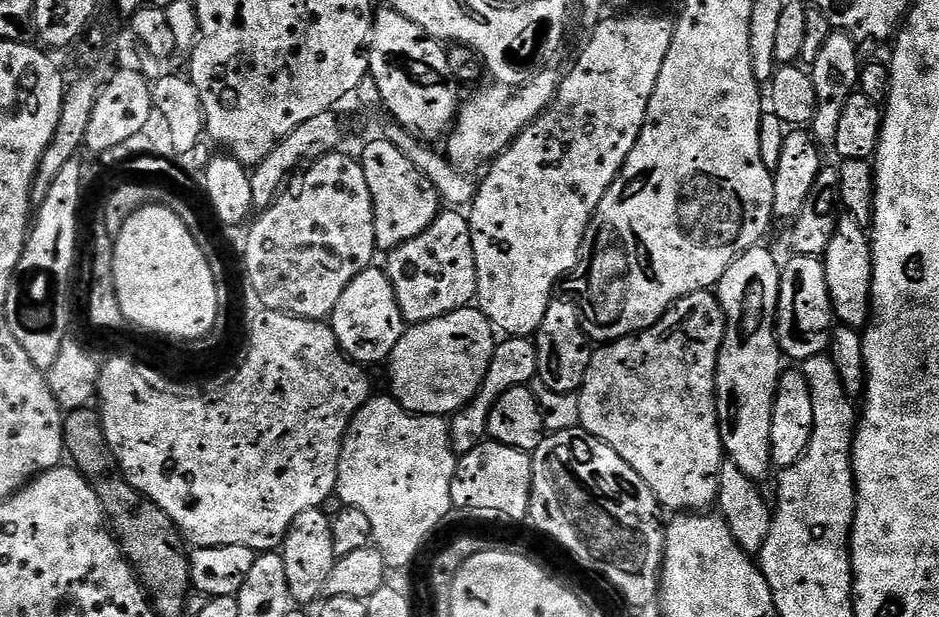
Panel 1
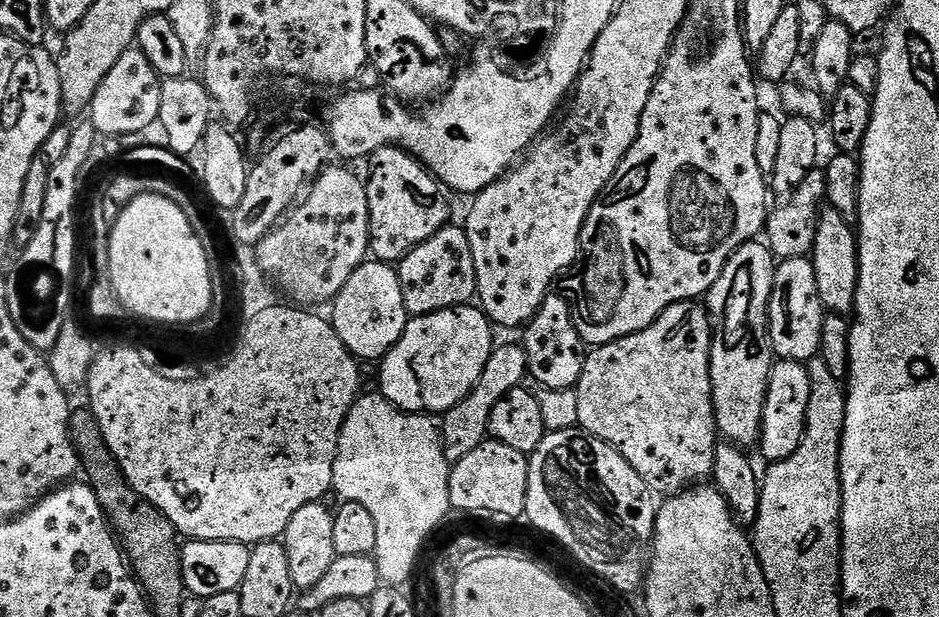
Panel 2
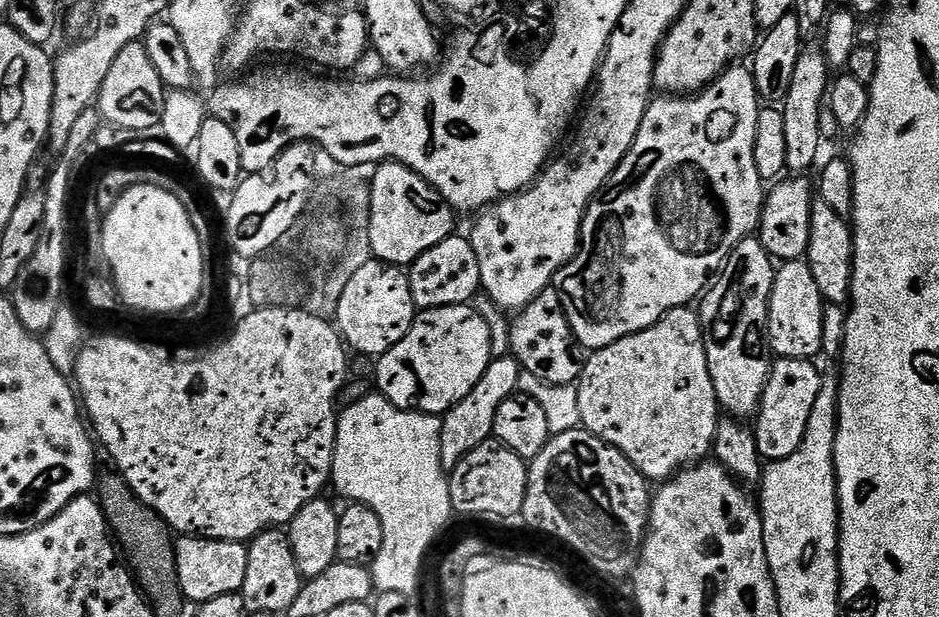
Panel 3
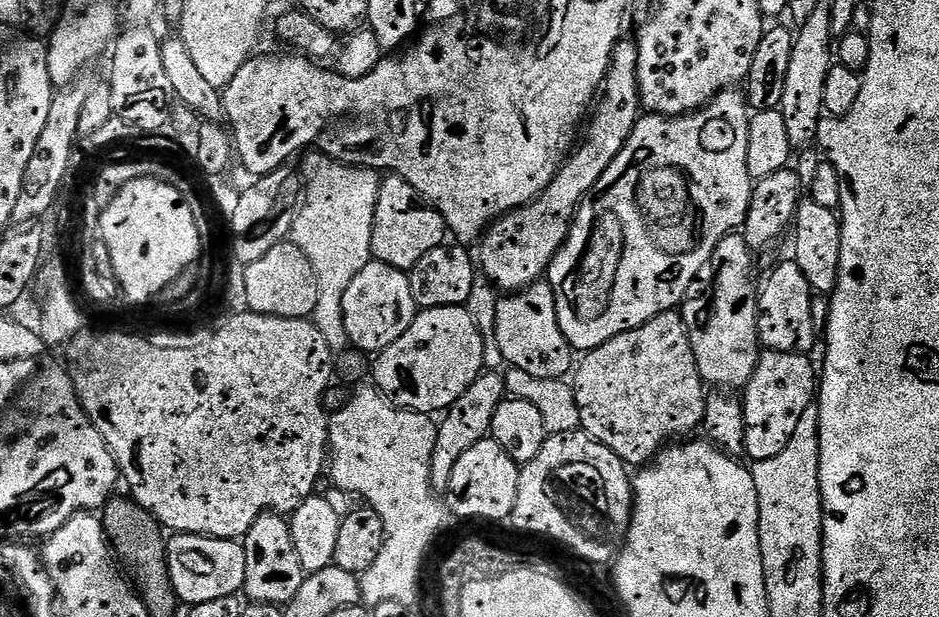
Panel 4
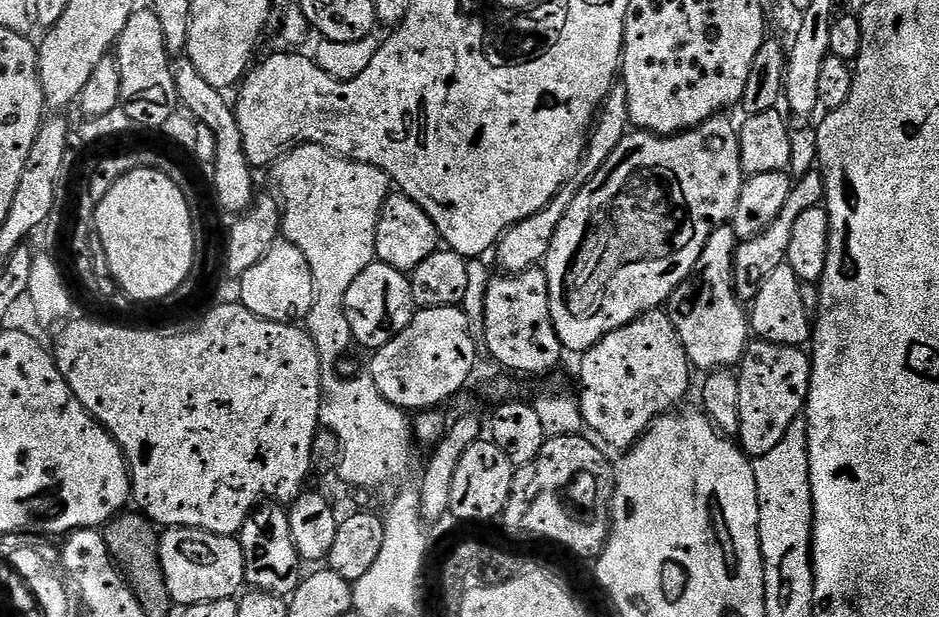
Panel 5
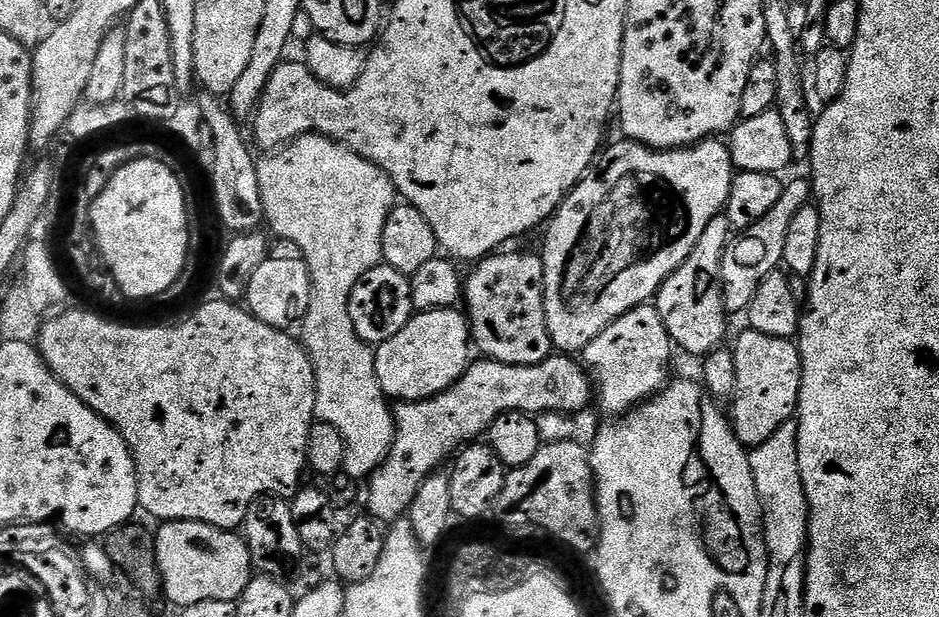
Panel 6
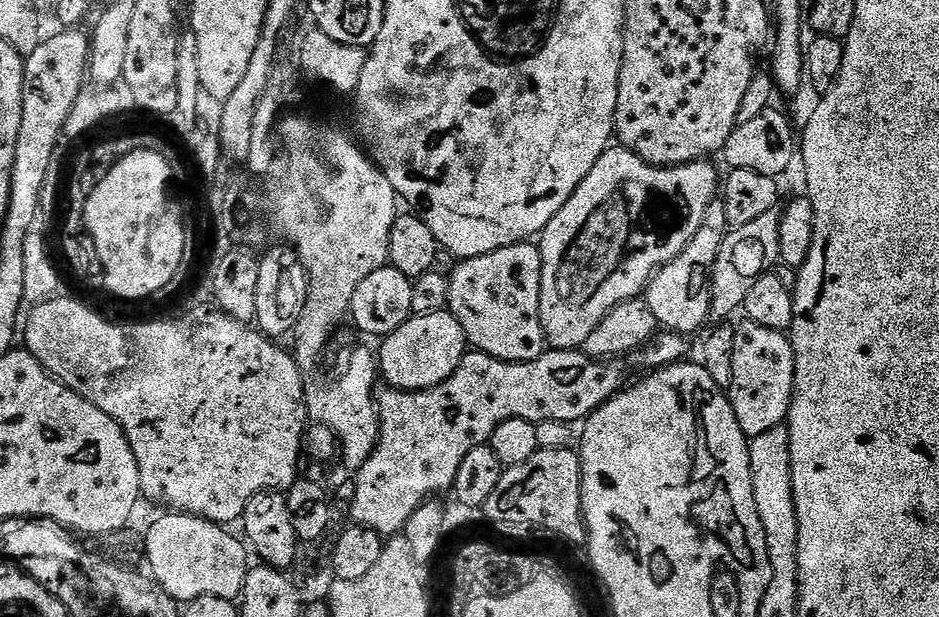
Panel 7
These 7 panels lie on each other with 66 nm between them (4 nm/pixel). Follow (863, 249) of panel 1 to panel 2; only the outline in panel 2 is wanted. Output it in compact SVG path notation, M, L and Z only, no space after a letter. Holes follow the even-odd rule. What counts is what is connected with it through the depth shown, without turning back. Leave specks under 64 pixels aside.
M825 206L820 210L810 259L814 266L814 278L818 278L818 294L825 309L829 313L837 312L840 316L846 315L847 312L849 315L856 306L860 246L857 229L848 224L846 218L842 218L840 211L834 207Z

